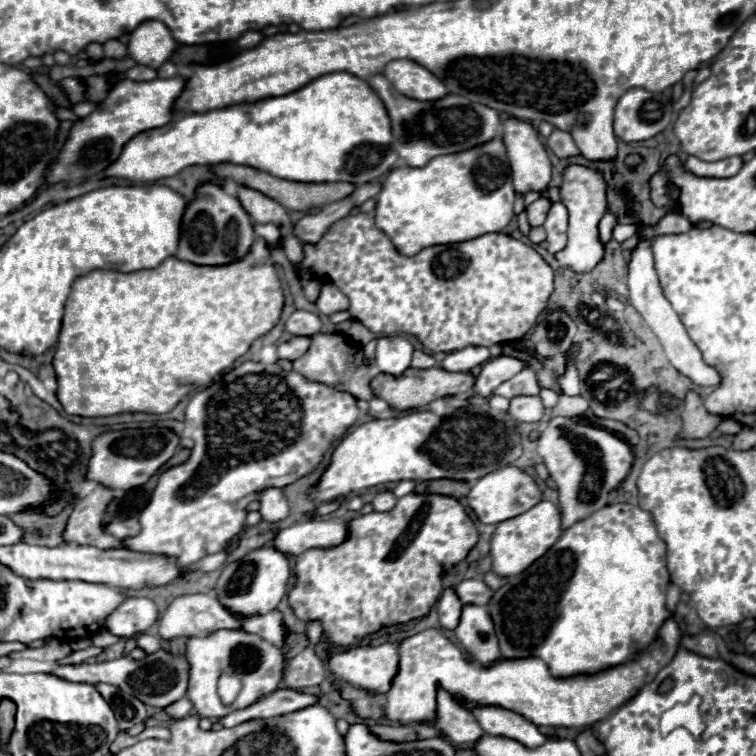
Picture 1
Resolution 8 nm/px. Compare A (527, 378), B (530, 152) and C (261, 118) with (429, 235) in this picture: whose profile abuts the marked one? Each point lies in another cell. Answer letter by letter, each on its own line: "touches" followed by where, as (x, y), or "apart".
A: apart
B: touches (508, 163)
C: touches (388, 172)

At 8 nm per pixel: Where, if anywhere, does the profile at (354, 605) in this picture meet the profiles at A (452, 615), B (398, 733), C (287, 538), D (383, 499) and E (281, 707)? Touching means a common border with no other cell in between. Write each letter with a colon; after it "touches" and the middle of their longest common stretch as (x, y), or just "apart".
A: touches (438, 596)
B: apart
C: touches (327, 547)
D: touches (388, 510)
E: apart

